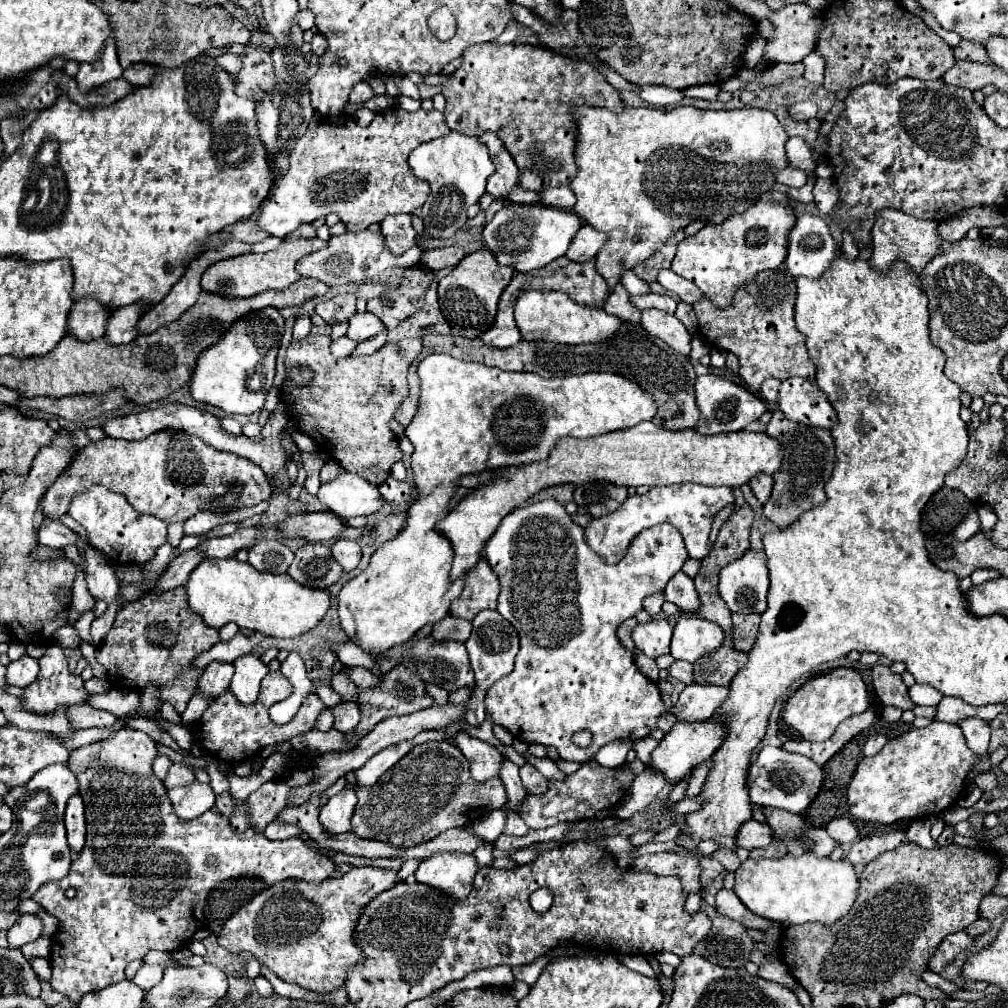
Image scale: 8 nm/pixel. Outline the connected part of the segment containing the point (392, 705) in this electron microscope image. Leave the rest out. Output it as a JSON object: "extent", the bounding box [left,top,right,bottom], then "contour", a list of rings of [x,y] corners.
{"extent":[354,666,434,738],"contour":[[[396,666],[382,678],[382,686],[378,690],[360,690],[358,704],[362,708],[362,720],[354,728],[354,736],[358,736],[358,738],[366,736],[380,720],[384,720],[388,716],[402,716],[402,714],[412,714],[412,712],[430,708],[434,704],[434,698],[424,690],[424,686],[426,684],[416,676],[416,672],[412,668]]]}

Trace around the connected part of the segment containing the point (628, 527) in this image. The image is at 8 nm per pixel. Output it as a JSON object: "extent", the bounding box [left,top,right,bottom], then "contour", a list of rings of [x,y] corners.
{"extent":[586,484,734,564],"contour":[[[674,484],[674,486],[666,486],[666,488],[650,488],[642,496],[634,494],[630,498],[626,498],[626,502],[618,510],[614,510],[612,514],[596,518],[586,528],[586,540],[598,556],[602,556],[608,564],[616,564],[616,562],[622,560],[630,540],[636,534],[646,530],[650,524],[670,522],[682,534],[688,556],[694,558],[694,560],[702,560],[710,552],[710,524],[712,524],[712,518],[716,516],[718,510],[722,510],[730,502],[734,502],[732,488],[726,488],[726,486]]]}

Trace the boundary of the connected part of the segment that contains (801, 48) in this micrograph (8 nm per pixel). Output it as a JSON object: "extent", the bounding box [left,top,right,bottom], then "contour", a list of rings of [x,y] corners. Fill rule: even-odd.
{"extent":[764,4,822,64],"contour":[[[788,4],[778,12],[770,12],[768,20],[776,32],[764,48],[766,64],[802,62],[802,58],[816,48],[818,30],[822,30],[818,10],[806,4]]]}

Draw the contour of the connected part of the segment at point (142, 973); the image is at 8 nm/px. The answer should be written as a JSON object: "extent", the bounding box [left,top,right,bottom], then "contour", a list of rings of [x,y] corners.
{"extent":[132,964,164,990],"contour":[[[144,964],[138,972],[136,972],[136,976],[132,978],[132,982],[136,984],[136,986],[140,986],[142,990],[150,990],[152,986],[156,986],[160,980],[162,980],[162,972],[164,972],[164,964],[160,964],[160,966],[150,966],[150,964]]]}

